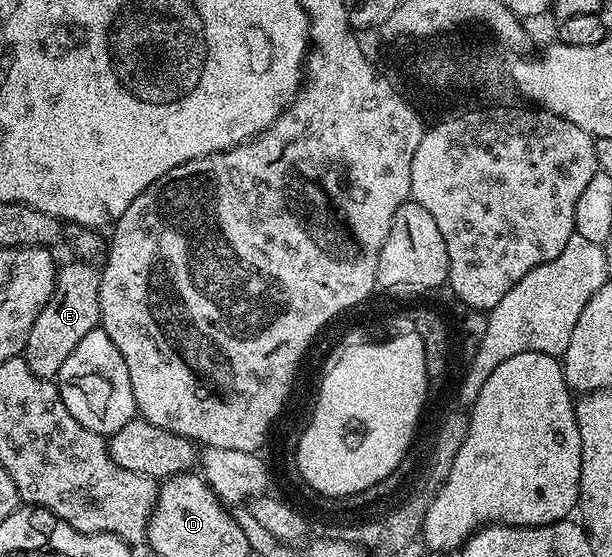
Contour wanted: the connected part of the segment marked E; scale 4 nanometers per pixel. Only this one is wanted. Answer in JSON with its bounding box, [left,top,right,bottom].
[22,258,100,380]

